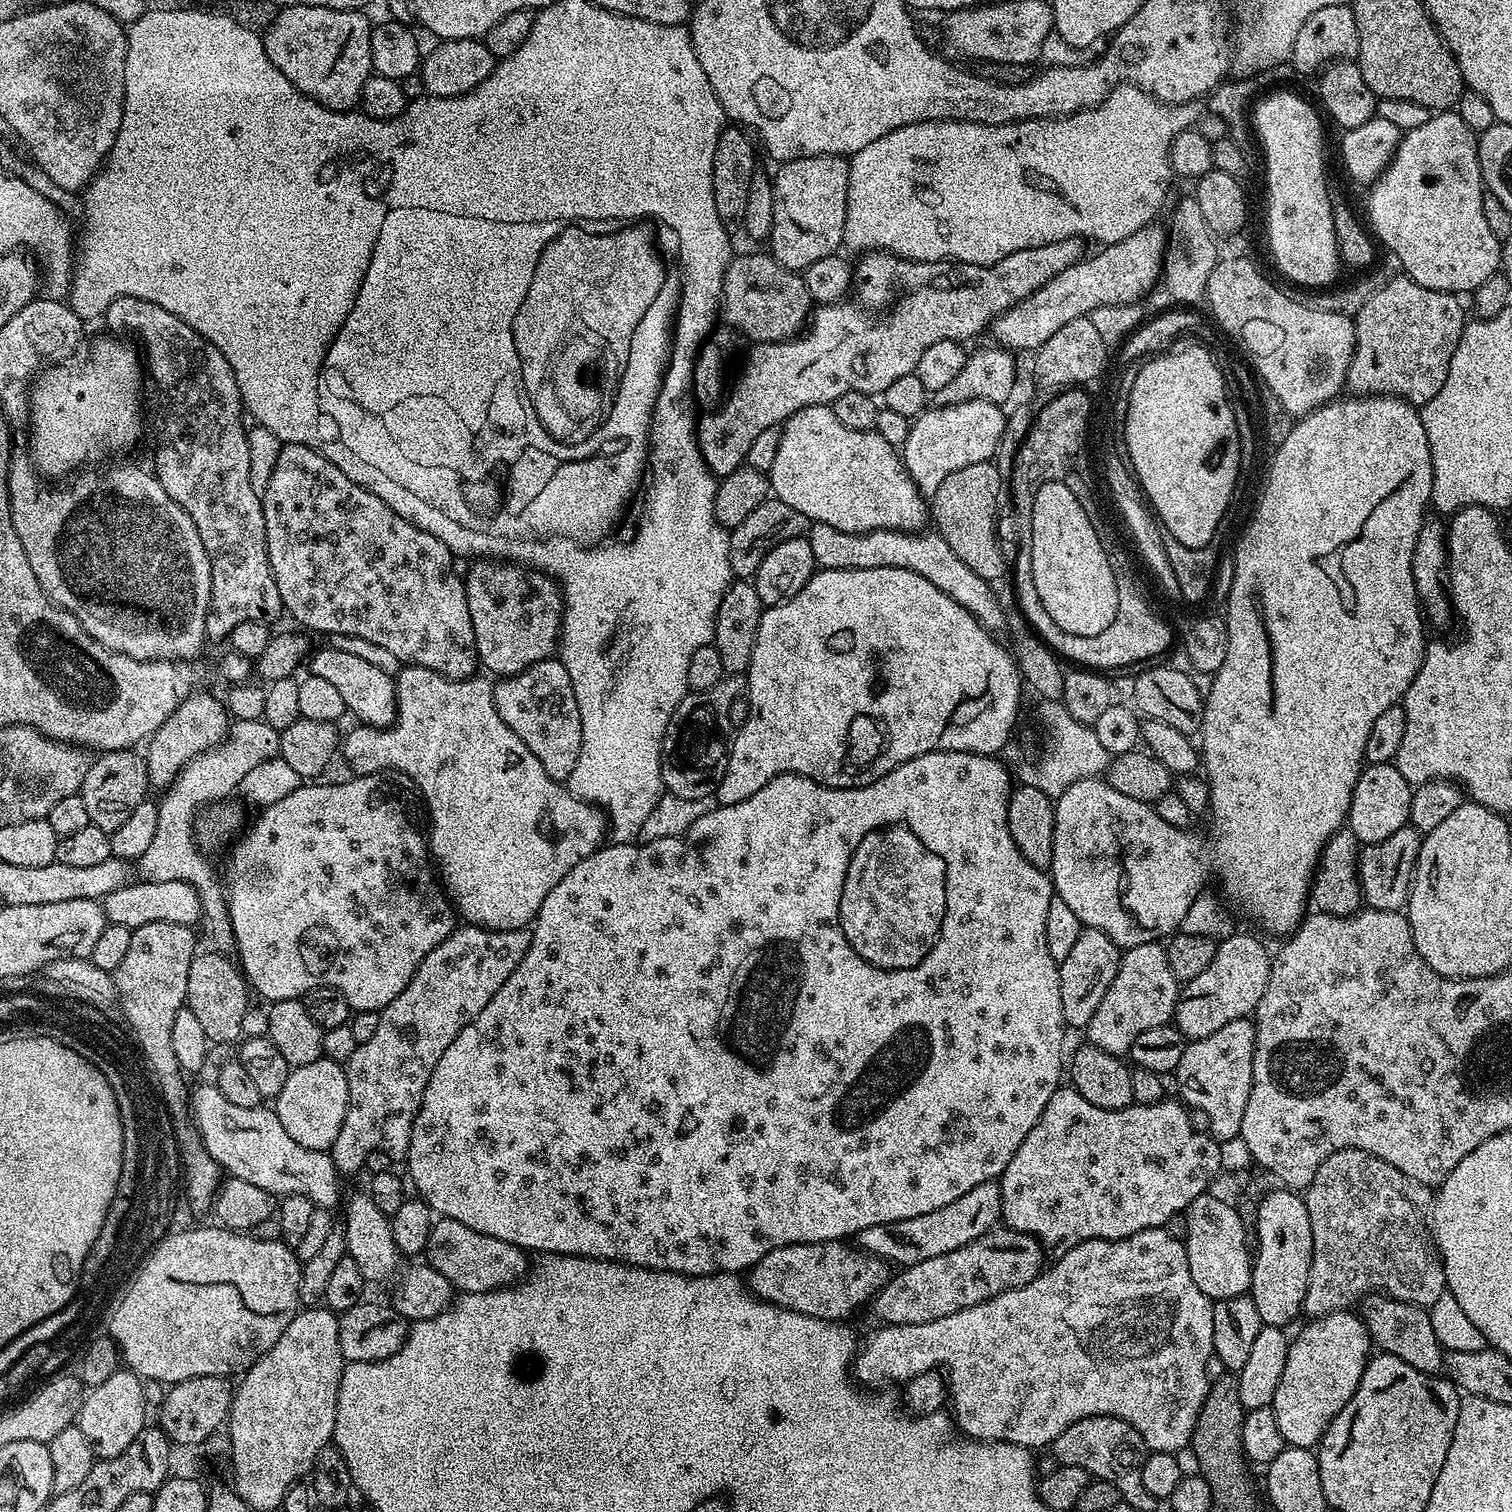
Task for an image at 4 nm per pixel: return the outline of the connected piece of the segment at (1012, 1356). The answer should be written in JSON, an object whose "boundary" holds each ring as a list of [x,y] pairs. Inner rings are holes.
{"boundary":[[[1167,1227],[1151,1228],[1138,1234],[1130,1234],[1130,1238],[1121,1240],[1087,1240],[1074,1246],[1069,1252],[1059,1253],[1055,1257],[1056,1265],[1053,1268],[1045,1267],[1040,1276],[1026,1286],[1006,1290],[1002,1294],[991,1296],[986,1302],[975,1304],[966,1310],[958,1310],[954,1314],[946,1314],[946,1318],[934,1318],[934,1322],[886,1324],[877,1327],[877,1332],[865,1340],[863,1337],[859,1345],[854,1357],[855,1379],[857,1376],[861,1385],[869,1384],[872,1387],[869,1389],[876,1390],[879,1389],[876,1388],[879,1384],[884,1384],[887,1380],[907,1382],[923,1372],[943,1370],[950,1397],[950,1415],[957,1429],[969,1440],[997,1440],[1029,1450],[1047,1449],[1058,1438],[1058,1434],[1066,1430],[1066,1426],[1074,1426],[1074,1422],[1091,1416],[1113,1416],[1134,1426],[1134,1430],[1142,1434],[1145,1449],[1180,1454],[1183,1448],[1185,1451],[1191,1445],[1192,1431],[1208,1393],[1208,1359],[1211,1361],[1214,1356],[1214,1301],[1202,1294],[1202,1290],[1198,1290],[1194,1283],[1194,1278],[1190,1278],[1190,1262],[1183,1239],[1179,1235],[1171,1236],[1168,1231]]]}

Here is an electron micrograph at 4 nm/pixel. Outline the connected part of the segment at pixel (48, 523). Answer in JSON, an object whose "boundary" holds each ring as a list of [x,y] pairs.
{"boundary":[[[13,451],[8,475],[8,489],[10,490],[10,514],[14,522],[14,530],[18,530],[18,539],[22,542],[22,550],[26,550],[26,558],[30,558],[30,570],[34,570],[34,578],[42,586],[42,590],[60,608],[66,609],[102,646],[115,652],[126,654],[130,658],[139,660],[187,660],[195,661],[196,655],[206,643],[206,618],[208,617],[208,603],[210,602],[210,558],[206,554],[206,546],[202,546],[202,538],[198,538],[198,530],[194,522],[190,522],[190,514],[182,510],[162,490],[162,482],[151,471],[139,468],[136,464],[112,464],[99,472],[96,466],[88,466],[77,471],[57,492],[51,492],[37,472],[31,455],[27,451]]]}

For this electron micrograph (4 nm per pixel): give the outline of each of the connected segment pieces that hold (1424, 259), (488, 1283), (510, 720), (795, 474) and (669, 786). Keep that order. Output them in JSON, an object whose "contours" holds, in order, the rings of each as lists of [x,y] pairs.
{"contours":[[[[1456,111],[1429,115],[1418,130],[1403,133],[1392,161],[1384,173],[1372,181],[1367,192],[1367,223],[1375,239],[1396,255],[1397,262],[1404,267],[1401,268],[1403,275],[1418,282],[1418,286],[1439,292],[1472,294],[1478,286],[1482,286],[1482,282],[1486,282],[1486,278],[1501,271],[1502,241],[1494,238],[1490,225],[1486,223],[1486,192],[1478,162],[1478,136],[1470,130],[1470,126],[1466,126],[1466,122],[1462,122]]],[[[443,1218],[437,1219],[430,1230],[430,1242],[423,1255],[426,1263],[446,1282],[450,1282],[457,1293],[492,1292],[496,1288],[507,1288],[523,1281],[529,1275],[529,1253],[525,1249],[514,1246],[510,1242],[502,1242],[498,1238],[490,1238],[490,1234],[478,1234],[478,1230],[470,1230],[470,1226],[462,1226],[462,1222],[454,1222]]],[[[558,658],[534,662],[534,666],[518,674],[497,679],[492,697],[502,722],[530,746],[546,774],[567,782],[582,754],[582,718],[578,714],[578,698],[574,698],[572,679],[563,662]]],[[[815,404],[798,410],[780,428],[778,455],[770,473],[770,488],[775,499],[794,506],[798,514],[806,514],[812,524],[834,526],[834,530],[847,532],[873,532],[898,530],[918,532],[929,523],[930,508],[926,498],[916,490],[916,484],[904,469],[901,453],[882,434],[875,430],[859,432],[842,426],[826,404]]],[[[728,674],[718,682],[718,686],[705,692],[689,691],[682,698],[664,735],[662,782],[671,795],[678,798],[706,798],[716,795],[716,787],[726,774],[730,755],[729,741],[726,736],[724,740],[724,732],[720,728],[733,727],[732,720],[728,717],[728,711],[732,708],[732,692],[743,693],[745,688],[746,680],[743,675]]]]}

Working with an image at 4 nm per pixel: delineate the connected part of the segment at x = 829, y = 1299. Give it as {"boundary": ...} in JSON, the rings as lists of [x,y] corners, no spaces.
{"boundary":[[[831,1240],[817,1244],[791,1244],[778,1246],[770,1250],[747,1273],[746,1288],[758,1300],[765,1300],[768,1304],[777,1304],[779,1308],[789,1308],[792,1312],[801,1312],[819,1320],[829,1322],[847,1321],[847,1316],[852,1316],[860,1307],[867,1305],[872,1299],[887,1286],[890,1279],[889,1261],[879,1260],[877,1256],[870,1256],[852,1248],[848,1242]]]}

